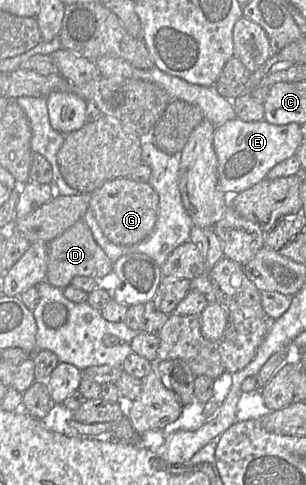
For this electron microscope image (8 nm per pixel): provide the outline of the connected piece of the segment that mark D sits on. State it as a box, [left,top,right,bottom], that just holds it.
[46,220,113,289]

